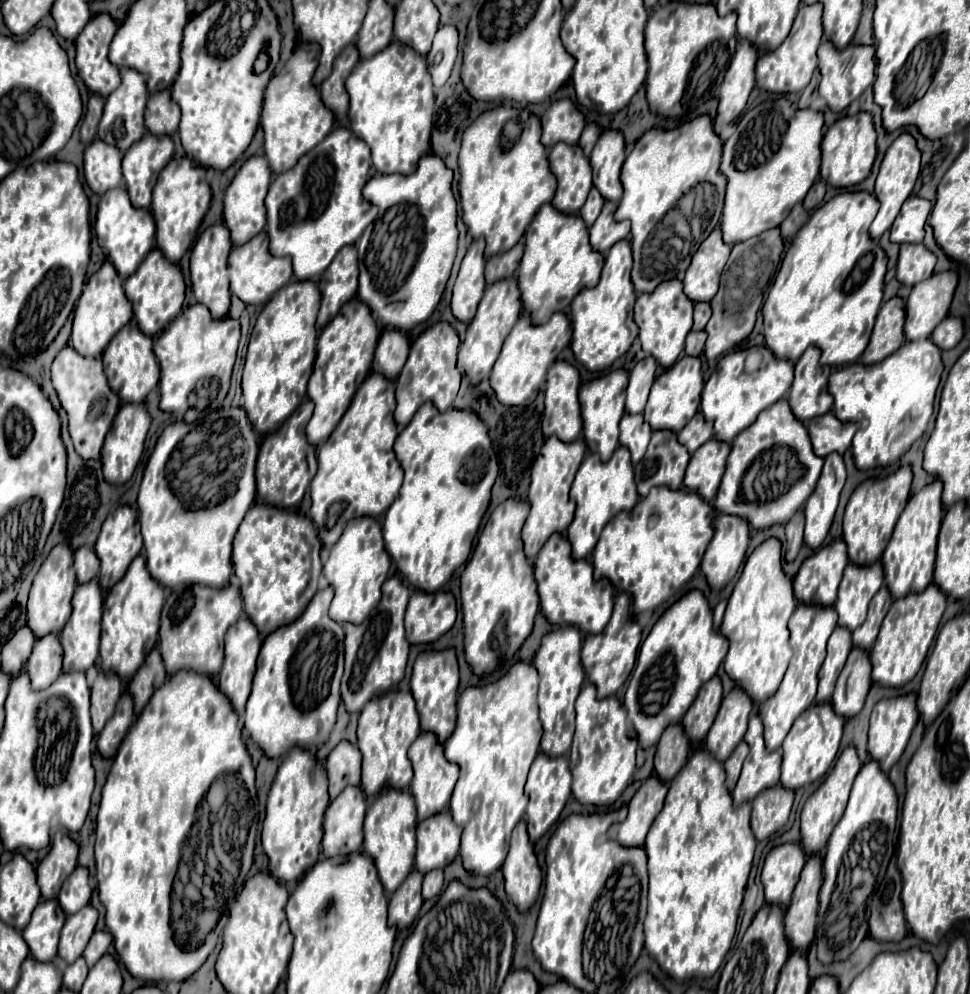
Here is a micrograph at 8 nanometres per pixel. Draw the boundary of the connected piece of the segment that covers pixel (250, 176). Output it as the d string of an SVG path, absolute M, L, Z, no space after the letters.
M252 156L250 160L246 160L242 164L242 168L236 172L232 184L228 186L226 196L224 196L224 222L226 222L226 226L228 226L230 234L232 234L234 246L246 244L256 234L260 234L262 228L266 226L264 198L266 198L268 188L270 188L270 178L272 178L272 172L268 168L266 158Z

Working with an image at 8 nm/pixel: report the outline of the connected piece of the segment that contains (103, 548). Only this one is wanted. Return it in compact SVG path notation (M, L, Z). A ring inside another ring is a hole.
M120 506L114 510L112 516L108 516L102 524L102 532L98 536L96 542L96 556L100 560L100 578L98 584L104 590L110 590L114 584L118 584L124 574L128 572L128 566L132 564L132 560L140 554L142 550L142 534L140 528L136 526L136 510L130 506Z

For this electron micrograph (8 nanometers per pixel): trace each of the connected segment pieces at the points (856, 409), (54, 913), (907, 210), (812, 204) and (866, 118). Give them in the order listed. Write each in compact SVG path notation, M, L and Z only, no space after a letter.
M932 340L906 342L900 350L876 366L844 366L828 380L834 398L834 416L840 422L858 424L852 452L858 470L890 466L918 440L934 414L934 398L944 364L942 350Z
M44 900L36 906L32 922L24 928L24 940L30 946L30 954L38 962L52 962L56 958L60 930L66 922L66 914L56 900Z
M912 196L904 202L904 210L900 210L900 218L896 218L896 226L890 230L890 240L898 244L920 244L924 240L924 224L932 210L932 204L924 198Z
M818 180L816 186L812 186L812 190L808 192L808 198L804 198L804 202L802 202L804 208L808 208L808 210L816 210L816 208L822 204L824 194L826 194L826 186L824 186L822 180Z
M860 112L856 116L846 116L838 120L826 132L822 140L822 170L820 178L834 188L848 188L860 184L868 178L876 160L876 130L872 124L872 116Z

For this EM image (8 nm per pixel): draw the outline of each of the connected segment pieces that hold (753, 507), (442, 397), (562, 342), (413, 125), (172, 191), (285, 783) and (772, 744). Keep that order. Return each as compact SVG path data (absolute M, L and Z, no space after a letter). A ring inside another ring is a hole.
M782 398L776 406L770 406L764 414L760 414L752 430L744 430L744 434L732 442L728 470L724 472L724 482L720 484L720 494L716 496L714 506L722 514L744 518L754 530L786 526L786 522L790 522L796 514L798 494L800 506L804 506L816 490L822 464L824 460L812 454L806 426L792 418L792 410ZM754 478L762 478L762 494L756 494L758 490L752 488Z
M438 322L426 332L420 334L420 338L412 344L410 356L404 364L404 370L400 378L396 380L396 412L394 420L398 426L406 426L414 412L424 404L432 402L440 412L446 412L452 408L452 402L458 394L462 374L456 370L456 352L458 352L458 332L448 322Z
M520 314L516 326L512 328L512 334L504 340L500 358L496 360L496 366L490 374L490 386L496 392L498 402L504 406L530 406L538 396L548 366L570 344L570 340L570 320L564 314L552 314L552 322L548 322L548 326L528 326L528 318Z
M394 40L386 50L356 64L354 72L348 76L346 90L350 96L350 112L348 112L350 128L360 140L364 140L370 146L374 168L380 174L402 174L402 176L412 174L418 166L418 160L430 150L430 132L432 132L436 96L432 90L432 78L426 70L426 58L422 54L416 54L416 50Z
M174 158L162 170L152 194L152 216L156 222L158 248L170 262L180 262L198 238L198 228L210 208L210 198L212 194L206 182L206 170L202 166L196 166L190 158Z
M292 750L292 754L282 760L276 780L270 788L262 828L262 848L270 858L270 872L276 880L300 880L302 874L318 862L322 820L328 802L328 778L324 774L324 768L308 750Z
M800 604L792 618L790 618L790 644L794 650L792 662L788 666L788 672L784 676L784 682L780 684L780 690L776 692L776 698L770 698L760 706L758 714L764 722L764 740L766 750L774 752L782 746L786 734L790 732L794 720L814 702L816 688L818 688L818 670L826 656L826 642L836 628L836 610L834 608L820 608L820 606L804 606Z

